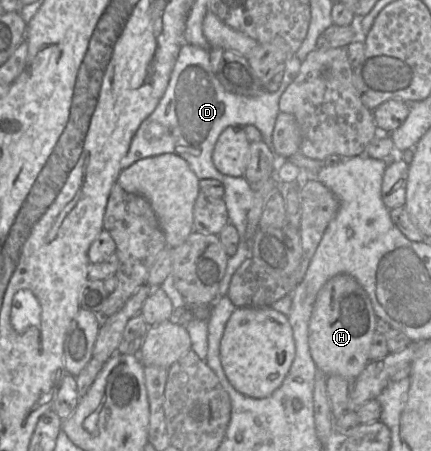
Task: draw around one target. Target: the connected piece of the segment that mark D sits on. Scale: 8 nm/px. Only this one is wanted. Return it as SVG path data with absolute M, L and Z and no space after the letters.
M182 44L176 63L170 75L166 91L155 110L141 123L133 136L128 152L121 161L121 169L126 169L136 161L143 158L171 153L184 159L199 180L216 179L223 184L223 200L227 208L229 223L236 228L239 235L239 245L237 251L232 257L229 257L224 277L220 283L218 297L223 297L227 296L232 276L241 264L249 257L248 241L246 240L245 234L247 227L247 215L253 201L253 191L250 183L243 176L232 177L222 174L216 169L212 160L213 150L220 134L227 127L244 127L246 125L255 126L261 132L263 138L262 141L264 141L264 143L271 149L273 130L276 118L280 112L279 100L284 91L268 92L262 90L260 94L255 96L244 96L228 92L222 86L217 78L217 75L211 69L209 51L210 50L204 50L201 47L192 44Z

